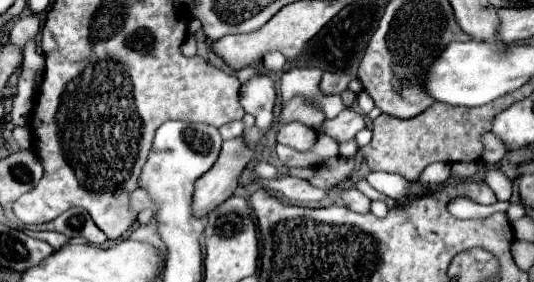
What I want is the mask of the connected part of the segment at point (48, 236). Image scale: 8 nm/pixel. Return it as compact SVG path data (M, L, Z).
M33 231L31 235L33 235L33 237L37 237L37 239L47 241L53 249L63 247L63 245L69 241L69 237L65 237L65 235L61 235L61 233L51 233L51 231Z

